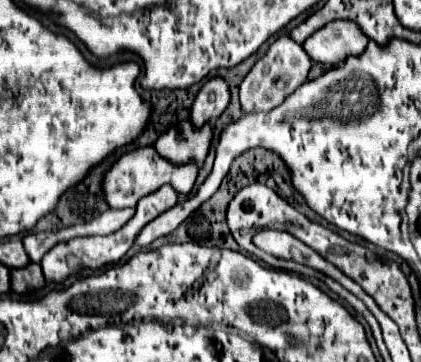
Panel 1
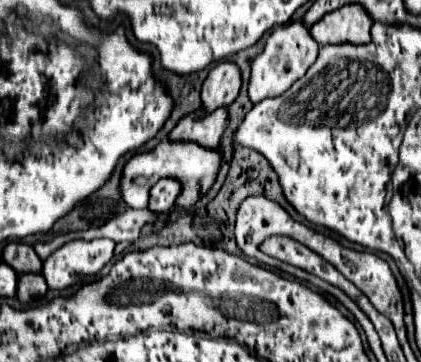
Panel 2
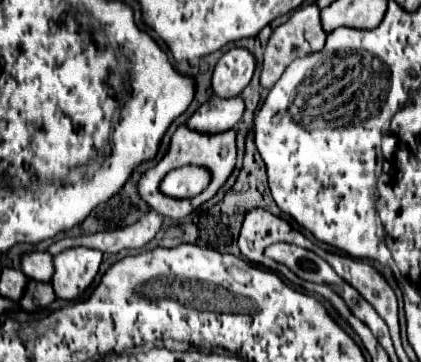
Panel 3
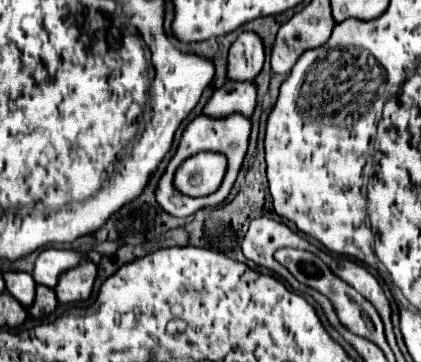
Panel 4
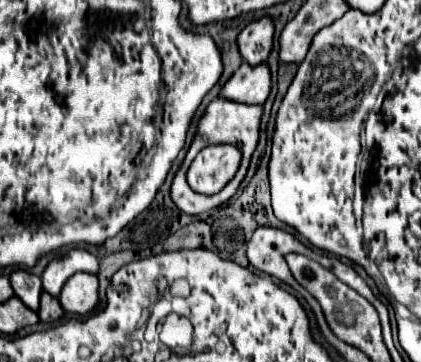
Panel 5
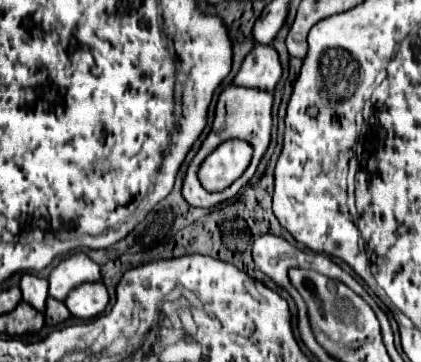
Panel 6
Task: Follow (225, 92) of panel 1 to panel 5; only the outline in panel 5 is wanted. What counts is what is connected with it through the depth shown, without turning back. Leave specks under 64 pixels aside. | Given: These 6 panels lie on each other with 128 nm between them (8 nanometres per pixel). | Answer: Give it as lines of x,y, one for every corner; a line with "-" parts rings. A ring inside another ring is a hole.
262,16
250,22
238,36
242,60
252,66
266,62
272,50
272,38
274,38
274,22
270,16

